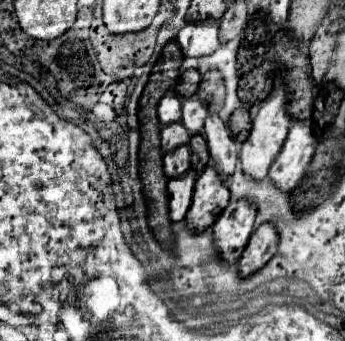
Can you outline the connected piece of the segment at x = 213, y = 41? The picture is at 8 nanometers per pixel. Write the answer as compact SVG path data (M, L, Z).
M203 19L187 23L179 35L177 43L181 45L181 51L185 57L201 57L215 51L219 45L219 19Z

